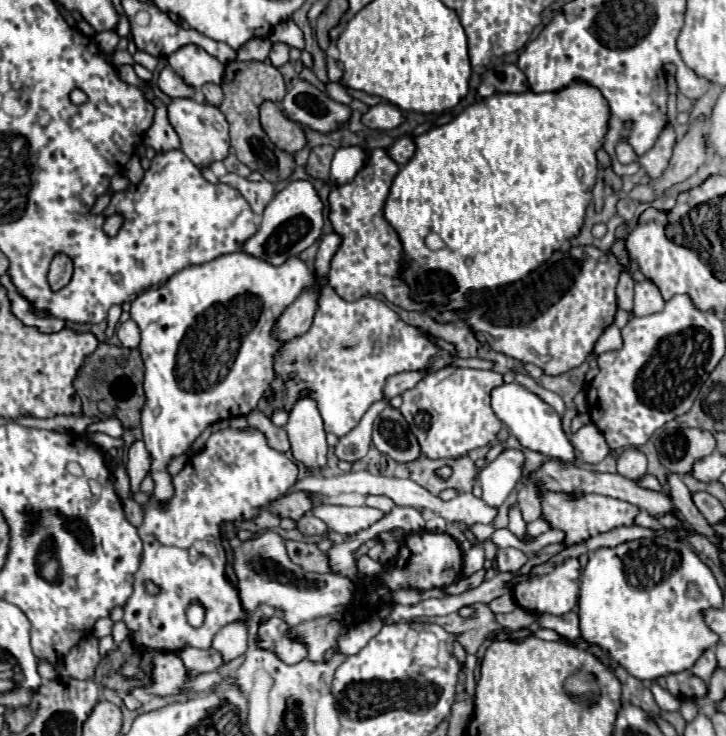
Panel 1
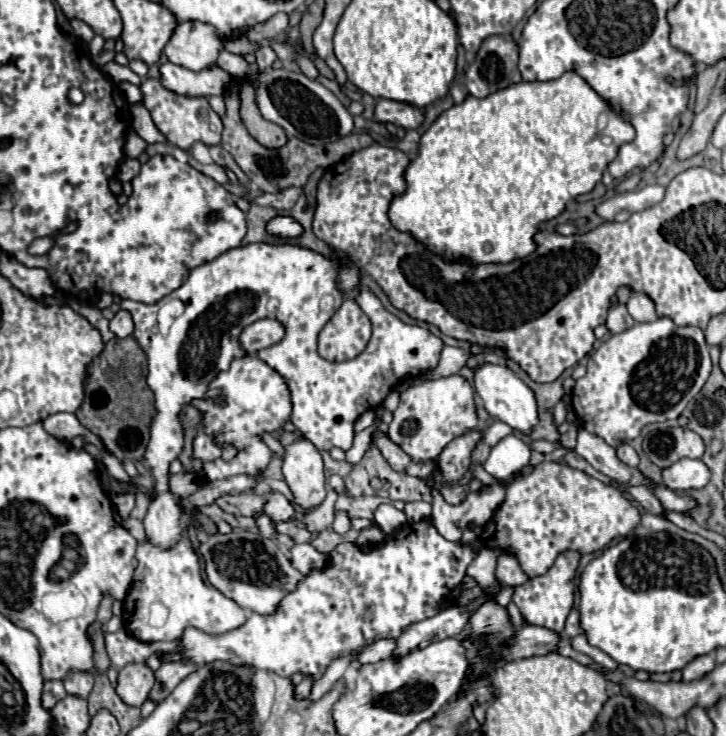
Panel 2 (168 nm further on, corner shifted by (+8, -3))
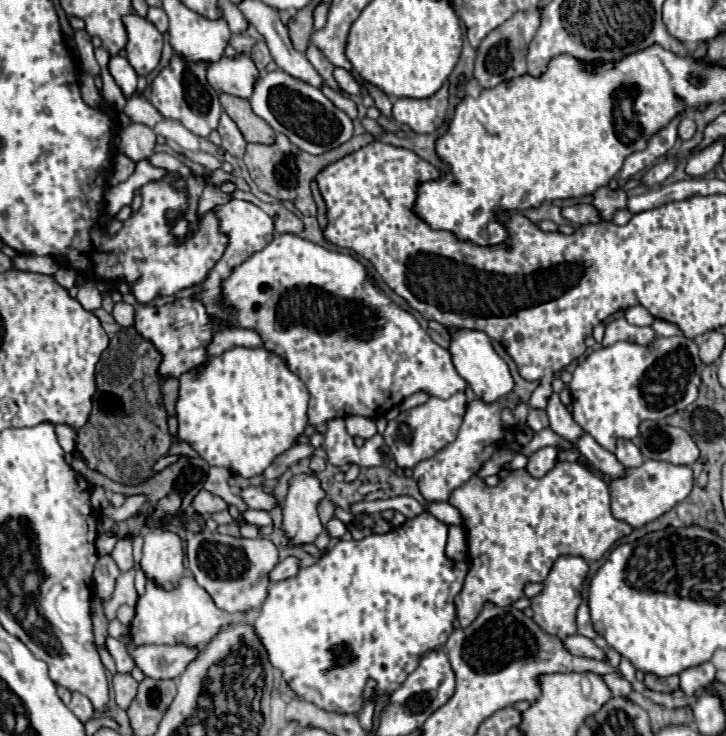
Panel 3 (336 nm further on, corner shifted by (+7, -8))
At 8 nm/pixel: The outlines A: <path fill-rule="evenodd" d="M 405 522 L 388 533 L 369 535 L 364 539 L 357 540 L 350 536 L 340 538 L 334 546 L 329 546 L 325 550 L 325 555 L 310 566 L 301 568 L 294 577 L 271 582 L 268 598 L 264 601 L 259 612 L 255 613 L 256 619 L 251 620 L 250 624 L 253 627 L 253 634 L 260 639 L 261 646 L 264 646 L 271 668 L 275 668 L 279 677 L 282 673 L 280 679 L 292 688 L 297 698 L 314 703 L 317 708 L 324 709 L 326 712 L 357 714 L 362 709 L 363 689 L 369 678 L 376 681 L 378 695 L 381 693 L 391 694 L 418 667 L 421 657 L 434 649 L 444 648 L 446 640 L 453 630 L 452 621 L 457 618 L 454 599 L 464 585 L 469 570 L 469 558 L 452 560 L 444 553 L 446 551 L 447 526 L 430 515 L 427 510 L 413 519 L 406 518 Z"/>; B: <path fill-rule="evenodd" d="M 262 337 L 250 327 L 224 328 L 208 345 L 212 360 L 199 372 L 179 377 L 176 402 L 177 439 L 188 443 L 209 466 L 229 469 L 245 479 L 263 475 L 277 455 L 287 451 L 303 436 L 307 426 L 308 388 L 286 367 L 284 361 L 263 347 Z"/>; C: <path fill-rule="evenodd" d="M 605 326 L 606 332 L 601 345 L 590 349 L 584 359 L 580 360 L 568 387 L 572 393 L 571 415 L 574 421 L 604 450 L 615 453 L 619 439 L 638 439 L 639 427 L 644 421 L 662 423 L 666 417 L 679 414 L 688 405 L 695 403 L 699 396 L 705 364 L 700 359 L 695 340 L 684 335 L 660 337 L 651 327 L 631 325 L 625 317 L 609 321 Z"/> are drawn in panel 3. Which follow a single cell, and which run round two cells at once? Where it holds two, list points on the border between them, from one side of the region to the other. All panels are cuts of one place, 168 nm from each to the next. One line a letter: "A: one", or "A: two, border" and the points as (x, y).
A: one
B: two, border (262, 347), (233, 346), (220, 354), (212, 356)
C: two, border (657, 335), (646, 343), (618, 340), (607, 346), (600, 346)

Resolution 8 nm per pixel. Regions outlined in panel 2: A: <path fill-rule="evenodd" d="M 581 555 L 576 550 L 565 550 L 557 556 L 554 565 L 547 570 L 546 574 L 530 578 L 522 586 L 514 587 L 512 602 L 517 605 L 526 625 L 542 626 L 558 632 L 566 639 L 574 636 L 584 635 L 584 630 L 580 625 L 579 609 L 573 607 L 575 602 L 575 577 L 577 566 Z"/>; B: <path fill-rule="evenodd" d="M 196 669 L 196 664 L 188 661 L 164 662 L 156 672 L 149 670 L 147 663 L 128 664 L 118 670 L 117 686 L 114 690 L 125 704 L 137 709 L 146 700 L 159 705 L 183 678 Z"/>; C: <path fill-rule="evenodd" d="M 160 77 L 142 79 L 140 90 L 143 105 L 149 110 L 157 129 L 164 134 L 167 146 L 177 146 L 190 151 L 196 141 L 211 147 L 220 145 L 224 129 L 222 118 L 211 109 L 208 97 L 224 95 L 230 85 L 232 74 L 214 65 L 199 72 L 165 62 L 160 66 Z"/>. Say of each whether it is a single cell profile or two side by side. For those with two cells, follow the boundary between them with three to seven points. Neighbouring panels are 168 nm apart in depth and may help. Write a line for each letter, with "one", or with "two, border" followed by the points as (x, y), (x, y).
A: two, border (573, 607), (566, 617), (562, 633)
B: two, border (154, 672), (154, 683), (147, 694), (147, 699)
C: two, border (160, 77), (159, 80), (176, 93), (187, 96), (207, 97)

